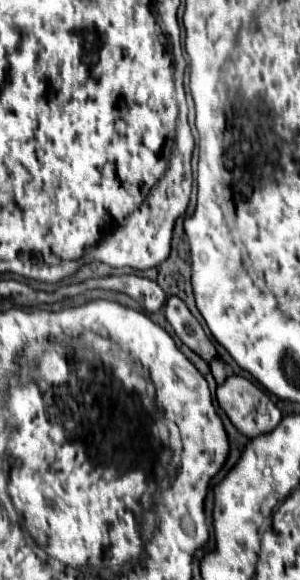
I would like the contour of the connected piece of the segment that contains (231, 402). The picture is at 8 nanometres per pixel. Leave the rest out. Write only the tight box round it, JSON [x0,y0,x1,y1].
[216,375,282,439]

